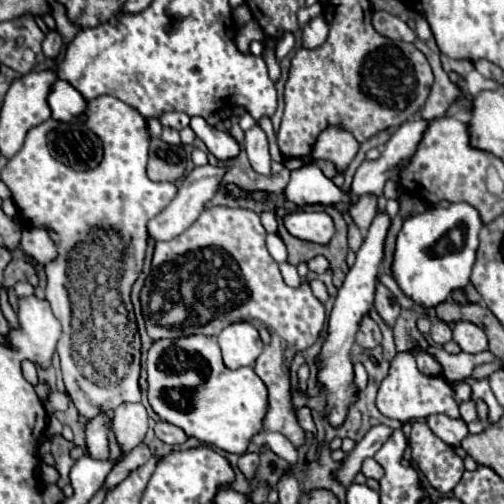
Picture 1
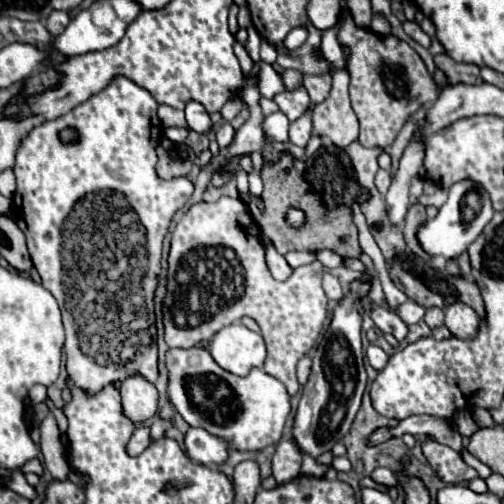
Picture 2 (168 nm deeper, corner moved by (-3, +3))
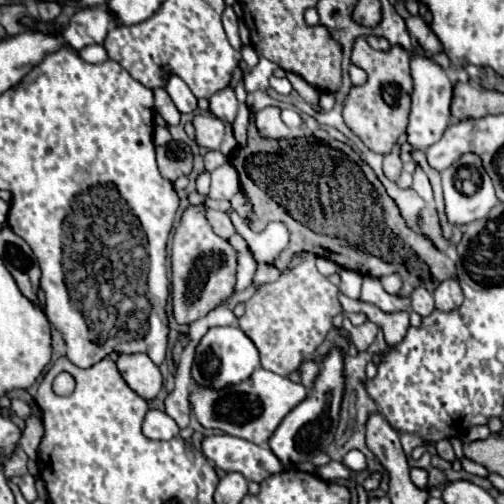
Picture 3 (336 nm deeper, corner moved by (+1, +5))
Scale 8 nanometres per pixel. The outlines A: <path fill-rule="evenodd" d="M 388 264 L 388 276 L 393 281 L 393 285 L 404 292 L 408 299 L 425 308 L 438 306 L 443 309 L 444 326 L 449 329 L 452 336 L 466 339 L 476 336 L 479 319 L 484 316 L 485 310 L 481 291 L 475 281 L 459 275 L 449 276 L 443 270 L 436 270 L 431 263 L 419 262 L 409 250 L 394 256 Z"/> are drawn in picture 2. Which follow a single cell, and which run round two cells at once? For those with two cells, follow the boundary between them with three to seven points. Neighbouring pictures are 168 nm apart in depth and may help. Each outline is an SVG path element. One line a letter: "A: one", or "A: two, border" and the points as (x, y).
A: two, border (442, 308), (452, 302), (462, 300), (480, 316)

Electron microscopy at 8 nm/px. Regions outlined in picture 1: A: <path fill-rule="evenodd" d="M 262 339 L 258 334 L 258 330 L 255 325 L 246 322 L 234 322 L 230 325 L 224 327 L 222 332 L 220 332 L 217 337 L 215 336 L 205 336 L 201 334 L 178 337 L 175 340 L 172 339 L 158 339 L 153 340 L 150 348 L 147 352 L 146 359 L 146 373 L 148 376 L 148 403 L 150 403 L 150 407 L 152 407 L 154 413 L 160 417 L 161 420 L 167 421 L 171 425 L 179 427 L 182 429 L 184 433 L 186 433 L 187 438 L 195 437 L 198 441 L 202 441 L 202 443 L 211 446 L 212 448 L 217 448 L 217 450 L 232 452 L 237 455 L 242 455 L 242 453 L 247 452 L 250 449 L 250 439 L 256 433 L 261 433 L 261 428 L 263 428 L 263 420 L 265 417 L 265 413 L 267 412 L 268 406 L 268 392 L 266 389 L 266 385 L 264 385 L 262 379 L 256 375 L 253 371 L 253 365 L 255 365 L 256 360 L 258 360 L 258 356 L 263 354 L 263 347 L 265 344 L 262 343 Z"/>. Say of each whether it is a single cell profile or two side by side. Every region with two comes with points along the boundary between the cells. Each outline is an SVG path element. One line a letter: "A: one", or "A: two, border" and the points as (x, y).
A: two, border (216, 337), (222, 361), (229, 368), (234, 369), (240, 366), (250, 366), (252, 368)

